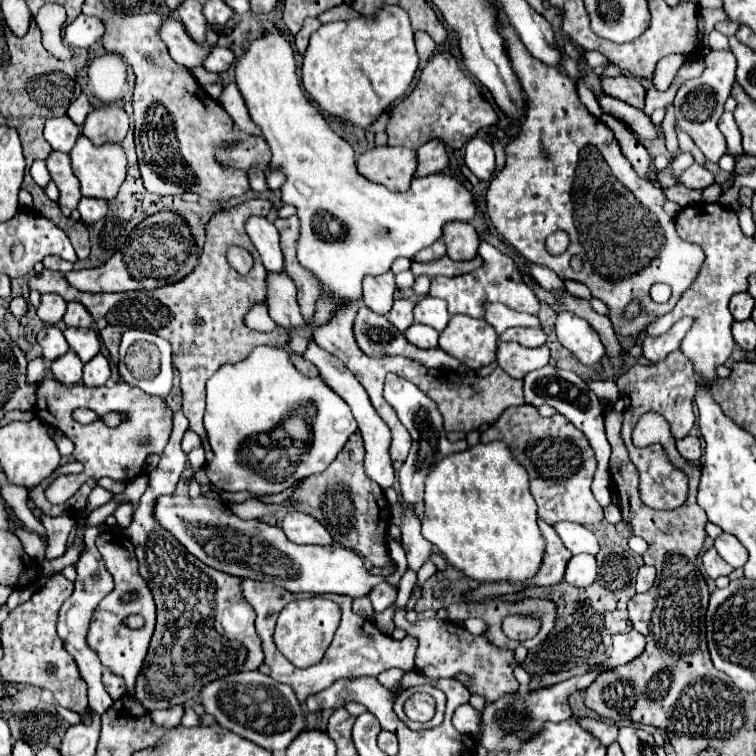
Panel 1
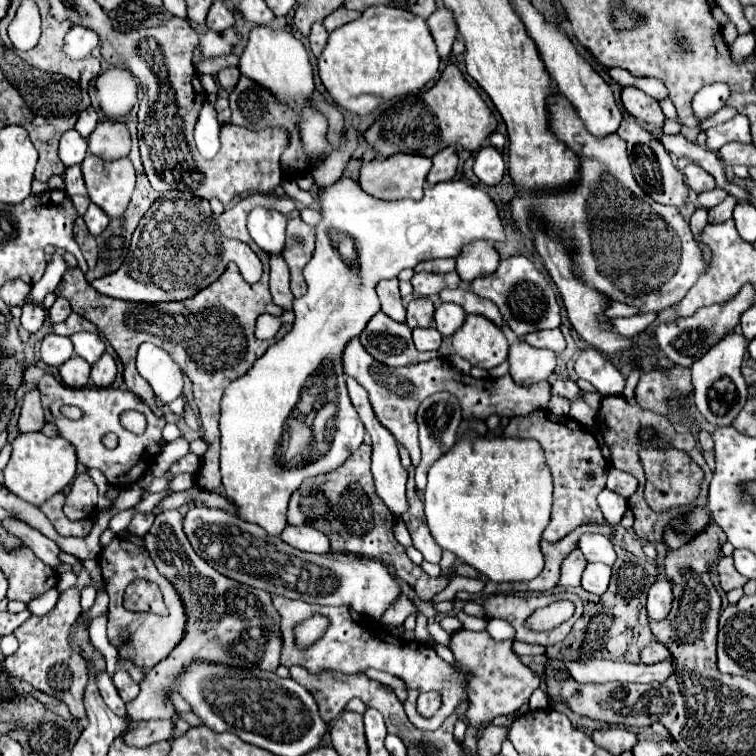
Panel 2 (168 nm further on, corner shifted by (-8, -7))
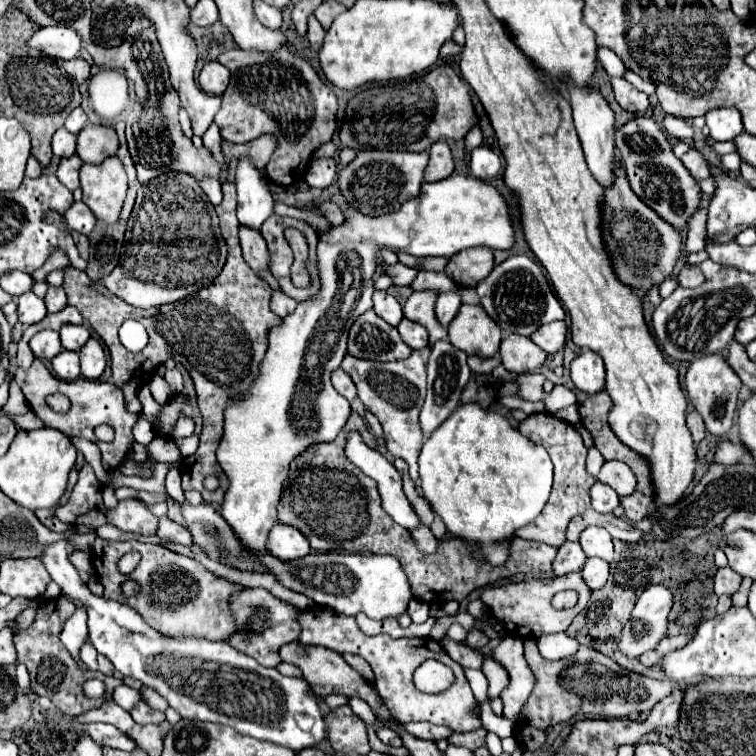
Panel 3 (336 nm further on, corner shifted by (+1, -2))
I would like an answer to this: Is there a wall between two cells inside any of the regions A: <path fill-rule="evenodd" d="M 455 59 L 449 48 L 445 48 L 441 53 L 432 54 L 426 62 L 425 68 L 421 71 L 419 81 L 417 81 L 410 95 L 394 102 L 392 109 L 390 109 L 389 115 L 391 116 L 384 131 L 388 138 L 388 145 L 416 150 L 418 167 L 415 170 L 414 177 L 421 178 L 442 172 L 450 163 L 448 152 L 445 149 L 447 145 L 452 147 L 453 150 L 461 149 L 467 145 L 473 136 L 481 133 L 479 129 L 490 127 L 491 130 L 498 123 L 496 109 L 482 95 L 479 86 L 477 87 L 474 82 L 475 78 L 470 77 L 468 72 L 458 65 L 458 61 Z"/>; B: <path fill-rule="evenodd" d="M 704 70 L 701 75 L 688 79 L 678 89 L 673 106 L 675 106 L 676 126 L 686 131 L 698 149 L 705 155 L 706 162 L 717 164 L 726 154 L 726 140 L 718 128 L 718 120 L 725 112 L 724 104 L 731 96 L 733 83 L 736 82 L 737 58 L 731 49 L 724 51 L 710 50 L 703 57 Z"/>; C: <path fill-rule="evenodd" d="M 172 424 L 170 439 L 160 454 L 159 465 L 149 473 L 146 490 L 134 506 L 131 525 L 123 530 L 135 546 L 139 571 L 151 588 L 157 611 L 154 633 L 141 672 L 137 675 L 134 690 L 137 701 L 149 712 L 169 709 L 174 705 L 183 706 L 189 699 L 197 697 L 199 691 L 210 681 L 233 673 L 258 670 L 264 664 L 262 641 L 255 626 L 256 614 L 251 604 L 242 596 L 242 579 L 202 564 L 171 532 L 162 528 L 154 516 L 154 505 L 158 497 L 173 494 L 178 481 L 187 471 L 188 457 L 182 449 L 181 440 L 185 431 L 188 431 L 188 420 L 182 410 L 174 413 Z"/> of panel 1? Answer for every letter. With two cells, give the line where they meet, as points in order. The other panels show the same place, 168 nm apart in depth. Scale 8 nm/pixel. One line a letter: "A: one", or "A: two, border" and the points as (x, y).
A: two, border (446, 145), (438, 138), (430, 138), (416, 150)
B: one
C: one

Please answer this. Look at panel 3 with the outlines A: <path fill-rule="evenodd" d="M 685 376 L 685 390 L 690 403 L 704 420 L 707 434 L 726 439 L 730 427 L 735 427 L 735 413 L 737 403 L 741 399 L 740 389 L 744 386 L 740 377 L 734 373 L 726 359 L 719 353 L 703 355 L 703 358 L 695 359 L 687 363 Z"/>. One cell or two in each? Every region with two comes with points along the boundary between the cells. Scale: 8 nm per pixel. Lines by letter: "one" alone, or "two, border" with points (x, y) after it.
A: one

